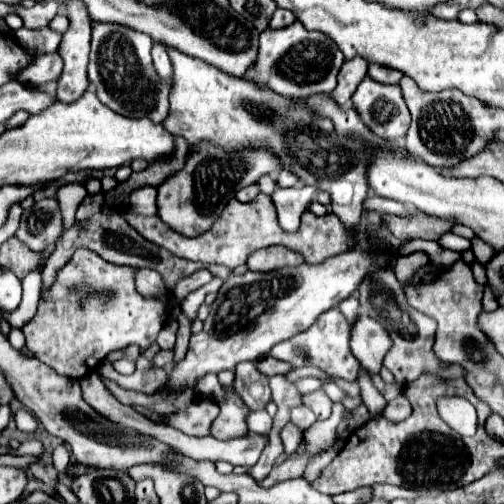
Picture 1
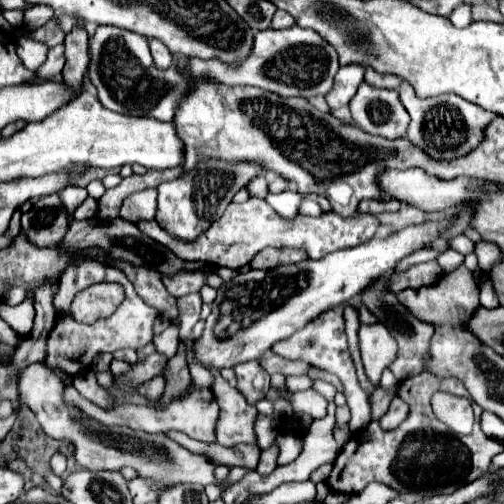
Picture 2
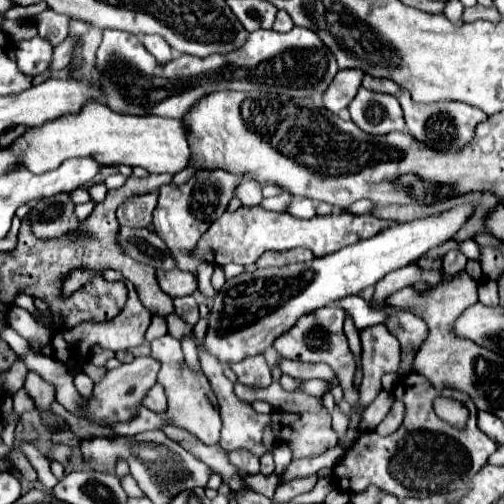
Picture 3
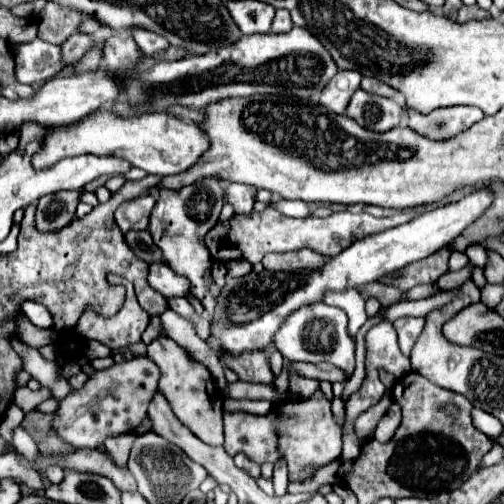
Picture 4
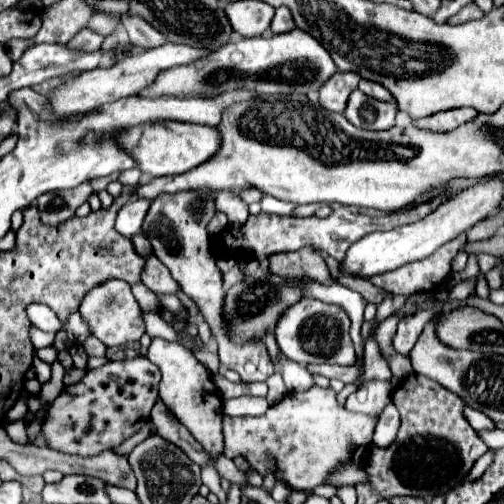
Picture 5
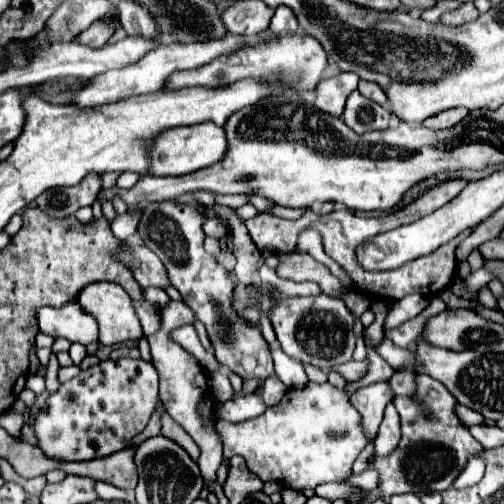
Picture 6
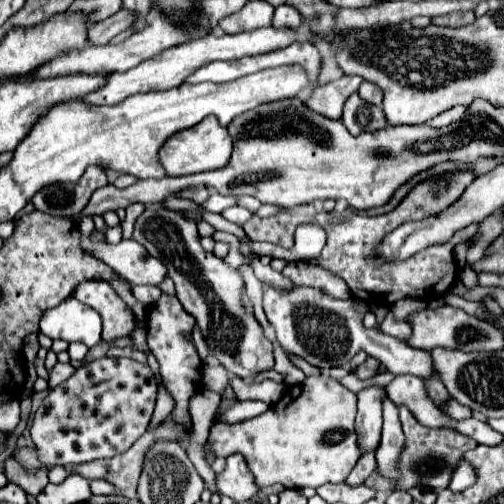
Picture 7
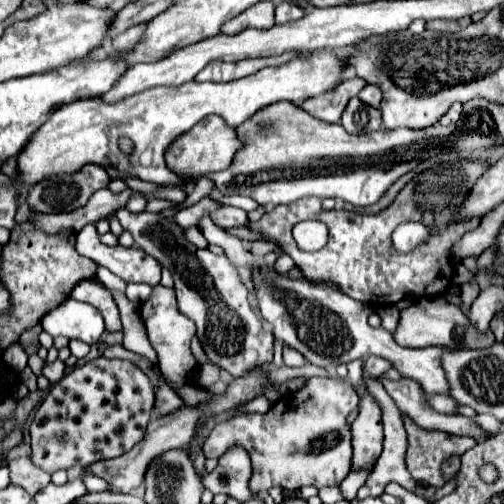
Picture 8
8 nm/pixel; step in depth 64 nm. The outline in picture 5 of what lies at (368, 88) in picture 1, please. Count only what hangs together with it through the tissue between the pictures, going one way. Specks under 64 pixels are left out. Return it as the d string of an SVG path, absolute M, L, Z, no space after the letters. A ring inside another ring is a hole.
M354 90L350 94L344 116L356 124L356 128L364 130L388 130L396 122L398 106L396 102L382 102L376 98L368 98L364 92Z

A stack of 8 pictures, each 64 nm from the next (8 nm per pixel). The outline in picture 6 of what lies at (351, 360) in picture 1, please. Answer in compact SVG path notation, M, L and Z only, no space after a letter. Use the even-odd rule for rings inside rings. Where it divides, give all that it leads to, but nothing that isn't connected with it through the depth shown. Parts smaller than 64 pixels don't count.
M296 296L296 298L284 298L276 302L276 308L272 310L272 326L276 332L276 338L282 346L282 350L302 362L312 364L322 370L328 370L336 364L344 364L352 360L356 338L352 334L352 314L348 312L346 304L338 298L330 296Z

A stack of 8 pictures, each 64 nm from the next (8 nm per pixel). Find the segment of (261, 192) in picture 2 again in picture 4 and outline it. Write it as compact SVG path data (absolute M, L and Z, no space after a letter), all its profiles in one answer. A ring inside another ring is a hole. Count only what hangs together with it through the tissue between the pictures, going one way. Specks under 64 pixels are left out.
M228 184L224 198L234 206L236 214L248 214L256 202L256 188L244 184Z

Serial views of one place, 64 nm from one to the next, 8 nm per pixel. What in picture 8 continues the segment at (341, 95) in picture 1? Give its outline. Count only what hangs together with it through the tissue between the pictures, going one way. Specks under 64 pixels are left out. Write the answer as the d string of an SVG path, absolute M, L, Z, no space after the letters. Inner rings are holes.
M350 78L350 80L342 80L336 88L312 96L310 100L304 100L300 104L300 108L304 108L308 114L324 120L324 122L338 122L348 100L352 96L356 96L360 92L360 88L364 88L364 80L362 78Z

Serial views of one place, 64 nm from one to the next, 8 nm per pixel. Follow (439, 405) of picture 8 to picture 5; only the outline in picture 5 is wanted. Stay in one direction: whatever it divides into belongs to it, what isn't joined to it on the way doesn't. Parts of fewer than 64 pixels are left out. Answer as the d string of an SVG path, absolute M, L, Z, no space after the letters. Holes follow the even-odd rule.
M466 408L464 412L468 416L468 422L472 424L474 430L494 430L496 428L496 422L490 420L484 412L480 410L474 410L474 408Z

